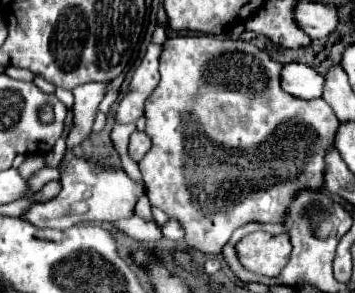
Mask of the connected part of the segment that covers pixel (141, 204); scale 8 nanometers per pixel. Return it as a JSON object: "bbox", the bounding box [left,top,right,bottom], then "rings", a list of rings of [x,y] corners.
{"bbox":[136,195,154,221],"rings":[[[146,195],[140,197],[140,201],[138,201],[138,205],[136,205],[136,215],[138,215],[140,219],[144,219],[144,221],[154,221],[154,219],[152,219],[152,207],[150,207]]]}

